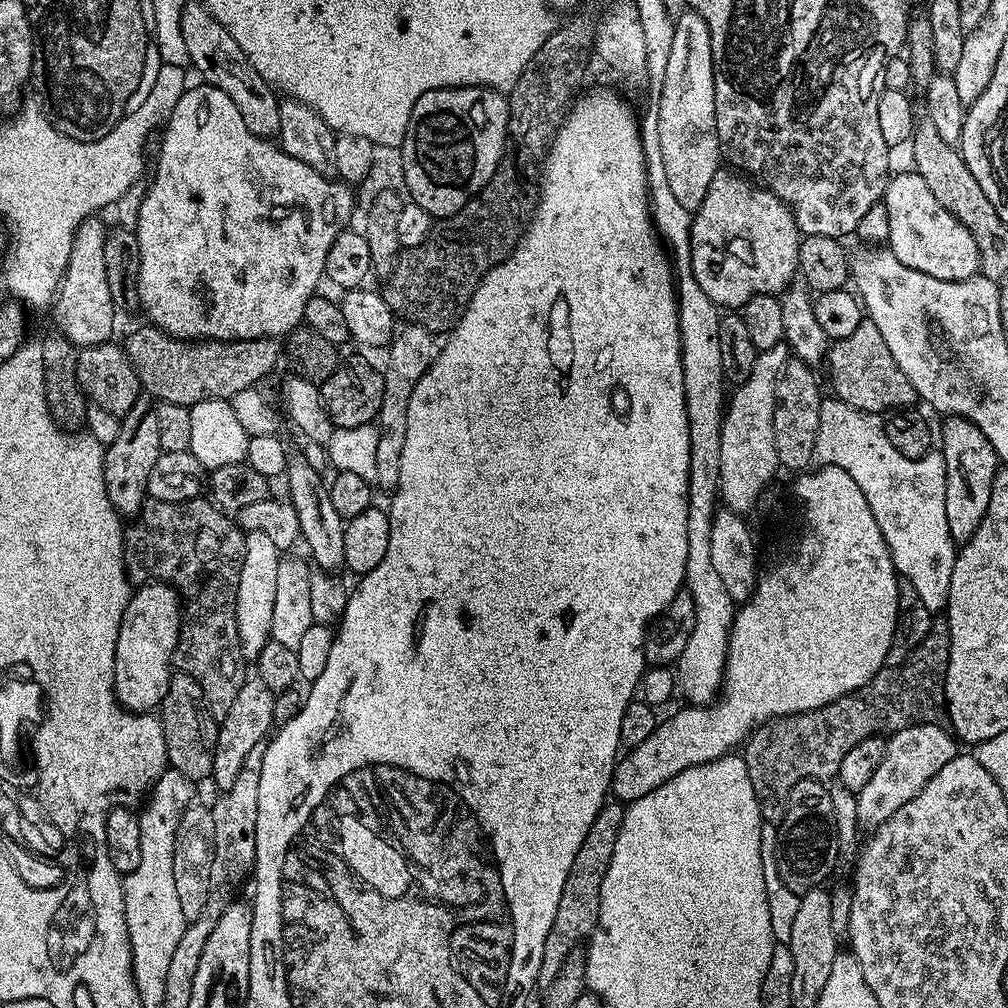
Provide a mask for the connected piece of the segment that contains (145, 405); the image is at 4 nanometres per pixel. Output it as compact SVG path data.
M141 394L130 406L128 413L119 421L120 429L114 442L104 450L104 481L106 494L121 517L132 518L139 513L149 499L147 479L162 449L158 438L157 401L147 394Z

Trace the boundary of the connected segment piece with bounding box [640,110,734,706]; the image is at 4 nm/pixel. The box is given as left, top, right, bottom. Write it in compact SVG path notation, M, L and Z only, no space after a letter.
M655 111L642 116L640 141L644 147L644 165L648 175L648 199L652 205L652 223L670 249L670 259L676 281L676 313L680 327L682 350L682 382L686 394L686 418L690 430L690 478L688 479L688 509L686 510L686 590L694 598L696 617L694 634L686 642L680 659L676 661L675 679L684 691L689 705L707 706L720 695L724 686L724 667L728 657L728 632L732 629L734 601L726 594L722 577L714 570L710 554L710 526L718 511L720 494L720 463L722 462L722 422L726 407L726 381L722 370L722 353L718 347L721 309L706 298L692 265L693 213L677 201L666 180L662 162L661 143L658 140L658 122Z

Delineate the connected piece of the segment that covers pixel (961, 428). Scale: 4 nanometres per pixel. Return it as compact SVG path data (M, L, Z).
M950 416L938 428L938 448L944 453L946 462L946 522L950 525L950 534L956 545L962 546L974 538L982 518L986 518L986 506L990 506L990 490L998 471L996 451L978 430L960 416Z

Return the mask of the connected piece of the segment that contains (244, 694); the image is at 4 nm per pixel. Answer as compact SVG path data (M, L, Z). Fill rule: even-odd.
M259 676L245 679L243 688L234 698L234 703L223 713L223 720L218 728L217 736L214 736L214 751L212 754L212 766L210 778L219 787L219 791L225 791L234 784L238 774L244 769L245 760L256 744L263 742L273 729L275 691L273 691Z

